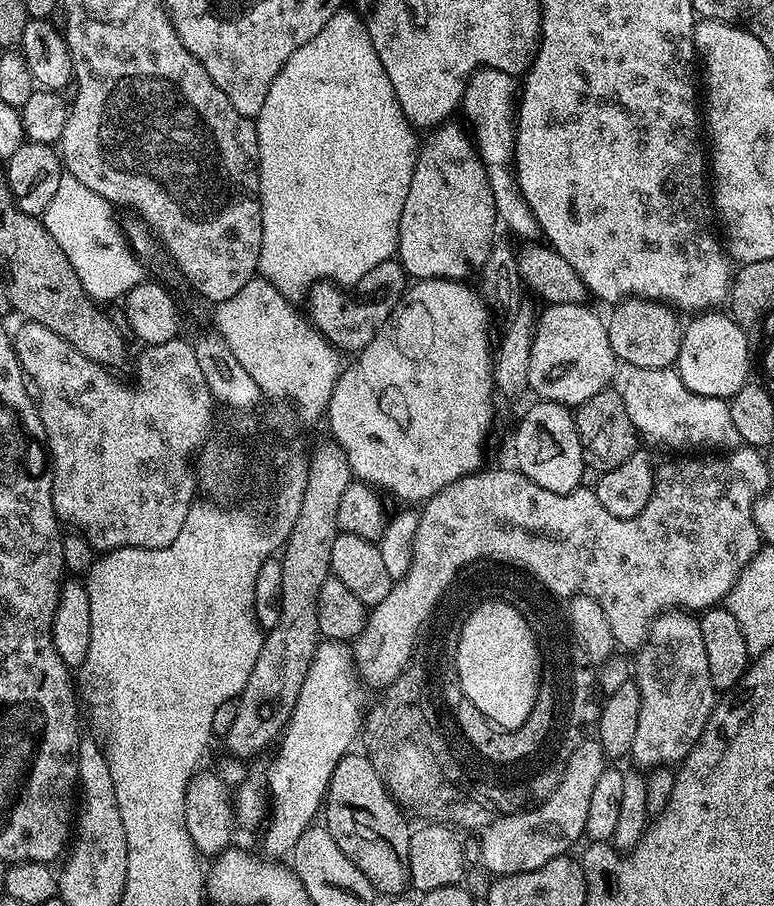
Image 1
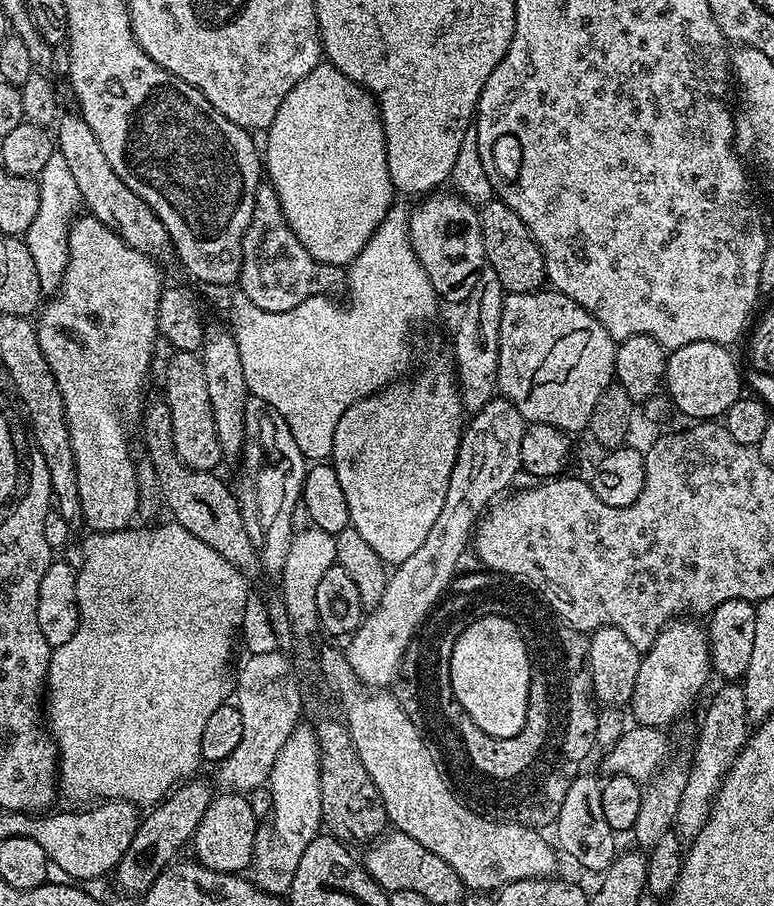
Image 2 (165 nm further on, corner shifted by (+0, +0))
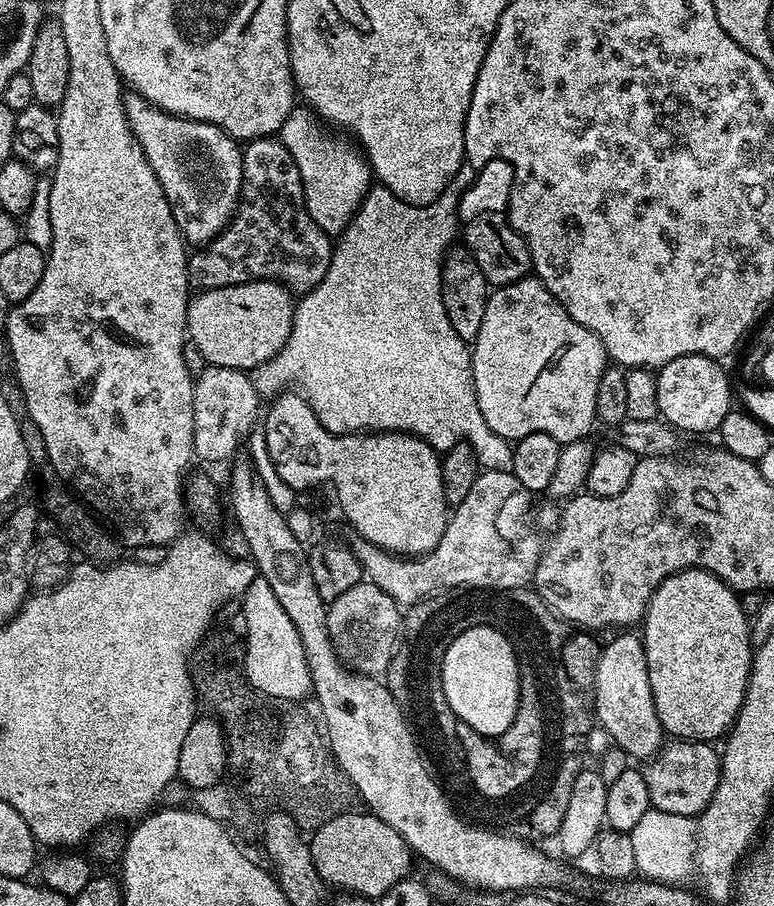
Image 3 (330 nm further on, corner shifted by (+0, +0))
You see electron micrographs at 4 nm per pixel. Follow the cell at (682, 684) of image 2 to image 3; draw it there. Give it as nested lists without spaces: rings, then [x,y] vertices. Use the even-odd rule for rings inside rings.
[[[701,568],[675,572],[654,590],[644,612],[642,639],[654,706],[669,737],[716,742],[736,723],[754,659],[748,620],[738,593]]]

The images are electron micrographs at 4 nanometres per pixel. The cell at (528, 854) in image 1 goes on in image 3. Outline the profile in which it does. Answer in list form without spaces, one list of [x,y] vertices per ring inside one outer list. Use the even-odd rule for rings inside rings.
[[[673,739],[643,765],[650,802],[657,812],[697,817],[705,812],[720,785],[720,758],[711,743]]]

